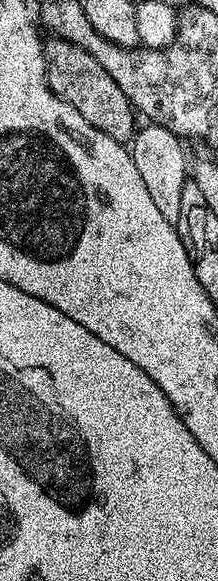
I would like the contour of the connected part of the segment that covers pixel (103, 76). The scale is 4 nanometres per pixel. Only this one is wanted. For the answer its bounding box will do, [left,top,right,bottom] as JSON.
[44,38,135,142]

